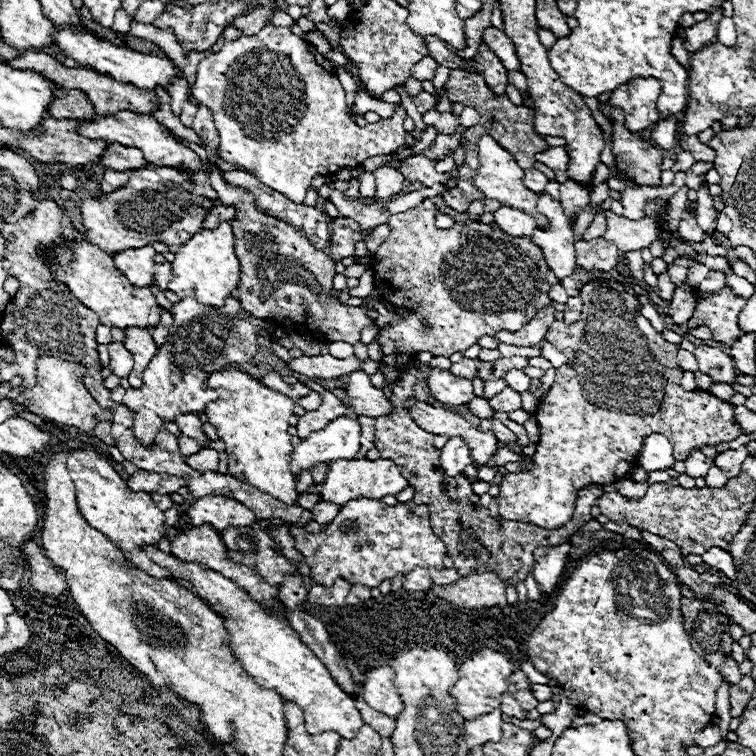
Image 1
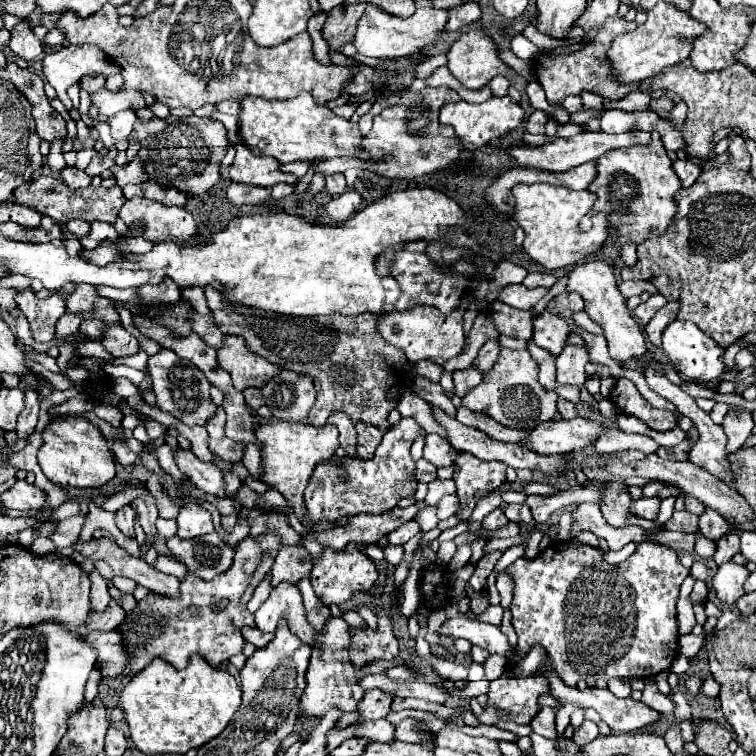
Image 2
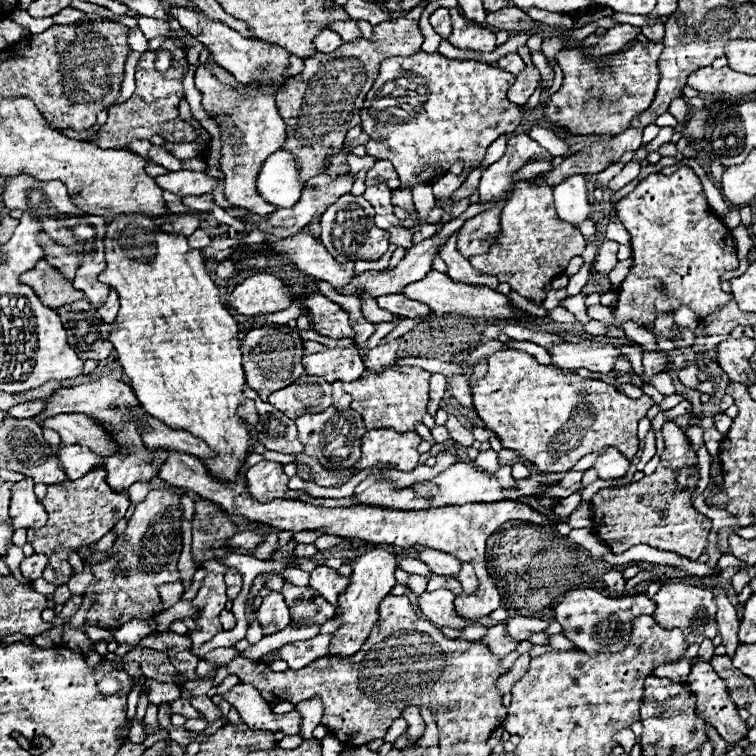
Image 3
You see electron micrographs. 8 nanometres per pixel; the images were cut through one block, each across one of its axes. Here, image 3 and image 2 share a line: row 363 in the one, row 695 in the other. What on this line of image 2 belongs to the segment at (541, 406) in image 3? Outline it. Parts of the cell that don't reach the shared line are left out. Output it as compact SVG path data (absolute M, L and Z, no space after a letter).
M498 678L490 682L488 690L488 706L484 708L484 714L478 716L482 724L496 724L498 720L514 720L518 724L530 724L530 720L536 716L540 706L536 704L538 694L548 692L546 678Z

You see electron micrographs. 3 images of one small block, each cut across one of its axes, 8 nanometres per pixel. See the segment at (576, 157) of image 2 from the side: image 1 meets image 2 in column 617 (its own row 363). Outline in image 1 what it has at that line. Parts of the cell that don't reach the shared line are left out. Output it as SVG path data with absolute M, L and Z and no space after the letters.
M126 328L124 330L126 340L124 340L124 348L134 356L134 368L128 376L128 382L132 388L140 388L142 386L142 374L144 368L150 364L150 360L156 356L156 342L152 340L150 332L144 328Z

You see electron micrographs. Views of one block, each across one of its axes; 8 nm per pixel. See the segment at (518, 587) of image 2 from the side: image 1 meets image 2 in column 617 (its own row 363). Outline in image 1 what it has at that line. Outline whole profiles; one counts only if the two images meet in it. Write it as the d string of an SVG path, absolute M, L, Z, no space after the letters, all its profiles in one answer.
M592 280L582 284L580 298L582 318L576 324L554 320L544 336L544 340L558 348L568 362L558 368L556 382L538 404L536 420L540 440L536 444L536 452L532 454L532 462L520 462L524 472L506 474L500 482L498 512L504 520L524 520L548 530L560 528L572 518L580 488L588 484L620 482L634 470L638 452L652 432L660 432L670 440L674 446L674 460L686 460L694 448L728 442L742 434L730 402L724 402L704 390L684 390L680 386L684 370L676 364L678 346L666 342L662 334L654 330L644 316L640 316L638 298L620 282Z

